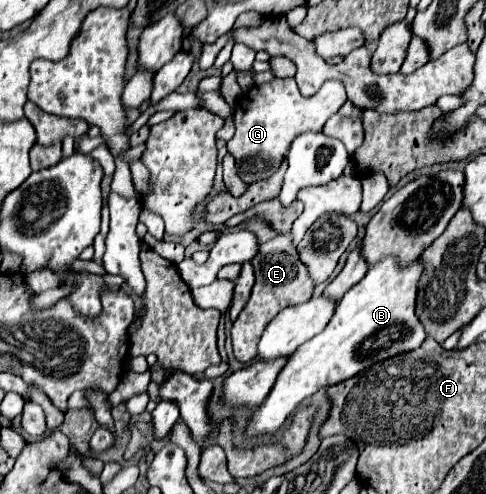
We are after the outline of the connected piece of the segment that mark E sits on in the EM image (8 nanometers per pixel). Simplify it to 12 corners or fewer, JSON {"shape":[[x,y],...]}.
{"shape":[[288,233],[260,245],[250,301],[231,329],[233,353],[256,357],[264,327],[314,283]]}

